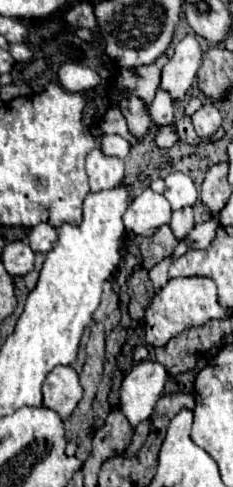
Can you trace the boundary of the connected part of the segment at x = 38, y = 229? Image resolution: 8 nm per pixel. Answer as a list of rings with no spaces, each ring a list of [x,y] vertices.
[[[38,224],[30,230],[28,234],[28,242],[30,242],[30,248],[34,248],[34,252],[50,252],[54,248],[58,240],[58,230],[50,224]]]

